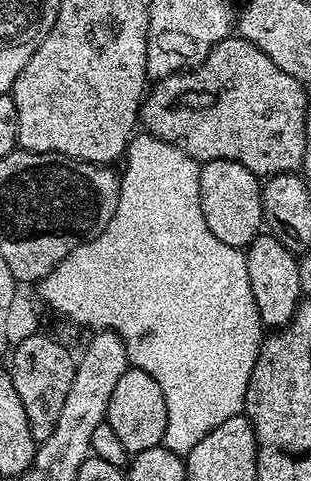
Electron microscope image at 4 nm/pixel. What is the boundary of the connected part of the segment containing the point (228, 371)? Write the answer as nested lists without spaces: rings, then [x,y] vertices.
[[[148,133],[134,134],[130,139],[128,148],[123,156],[123,164],[125,163],[125,171],[120,172],[121,192],[119,193],[119,205],[115,209],[115,213],[111,217],[111,221],[107,225],[107,229],[103,229],[103,233],[99,233],[99,237],[95,237],[89,243],[79,245],[75,249],[71,249],[71,253],[67,253],[67,257],[63,257],[63,261],[59,261],[56,267],[51,269],[51,273],[46,279],[41,280],[39,290],[41,290],[41,299],[47,306],[51,307],[57,314],[62,315],[65,319],[70,319],[73,323],[78,323],[81,327],[93,327],[94,332],[114,331],[123,341],[123,345],[127,349],[127,357],[132,366],[138,367],[143,373],[147,373],[151,377],[155,377],[155,382],[159,385],[159,389],[163,389],[163,401],[167,401],[167,429],[163,440],[164,447],[171,452],[182,457],[189,455],[191,449],[195,449],[195,445],[199,445],[199,441],[203,441],[203,437],[207,437],[207,433],[211,433],[211,429],[215,429],[218,425],[223,425],[223,421],[227,421],[231,417],[242,414],[245,409],[245,398],[247,397],[247,385],[251,381],[251,369],[255,369],[255,361],[257,354],[261,348],[263,338],[263,324],[259,317],[259,309],[255,305],[255,296],[251,291],[250,278],[247,275],[247,261],[245,260],[245,251],[239,247],[232,247],[223,241],[219,241],[219,237],[215,237],[215,233],[211,233],[211,229],[207,229],[207,221],[203,217],[203,205],[201,204],[201,190],[199,189],[199,177],[201,169],[197,160],[192,159],[187,153],[183,153],[183,149],[179,149],[175,145],[171,145],[167,141],[163,141],[159,137]]]

